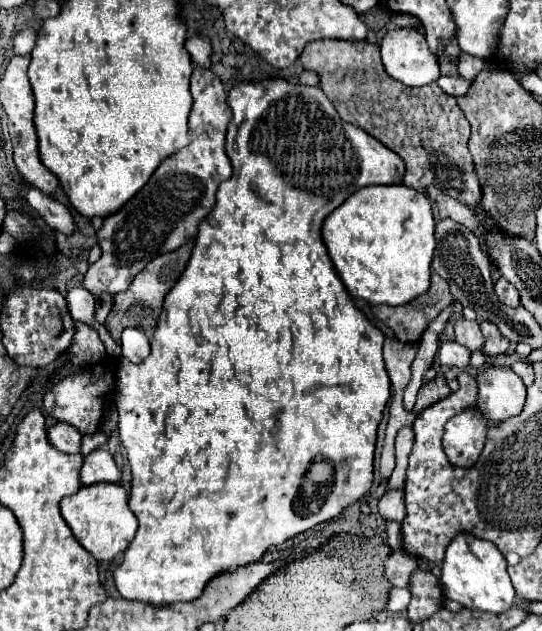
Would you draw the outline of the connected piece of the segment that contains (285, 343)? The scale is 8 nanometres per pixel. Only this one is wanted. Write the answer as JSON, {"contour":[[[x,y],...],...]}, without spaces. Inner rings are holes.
{"contour":[[[281,77],[271,79],[267,85],[239,83],[231,87],[227,103],[233,111],[233,119],[229,123],[225,151],[233,165],[233,177],[219,185],[215,207],[199,225],[189,265],[185,267],[185,273],[179,277],[177,285],[165,297],[165,305],[151,339],[151,355],[139,365],[133,365],[127,359],[119,361],[115,381],[119,437],[127,449],[133,471],[129,507],[139,521],[139,529],[113,577],[119,593],[125,599],[137,599],[153,605],[171,605],[197,599],[217,573],[259,561],[269,547],[281,545],[287,539],[315,527],[317,523],[337,517],[347,505],[359,501],[373,483],[373,451],[377,427],[391,397],[391,383],[381,353],[385,335],[351,301],[331,263],[321,237],[321,227],[329,213],[333,213],[357,189],[367,185],[401,183],[405,175],[401,157],[363,129],[343,123],[331,101],[325,97],[325,91],[319,87],[295,85]],[[241,369],[285,369],[293,397],[285,397],[285,405],[277,405],[277,409],[257,409],[257,405],[249,405],[249,409],[245,409],[245,401],[237,401],[237,389],[245,389],[245,381],[237,381],[237,377],[241,377]]]}

